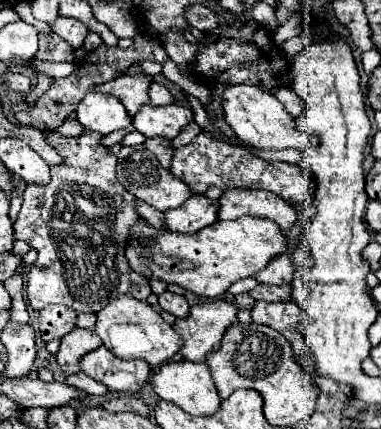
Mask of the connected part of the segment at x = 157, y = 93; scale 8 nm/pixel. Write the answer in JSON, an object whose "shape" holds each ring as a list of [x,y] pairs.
{"shape":[[[152,82],[152,84],[150,84],[150,88],[148,88],[148,96],[150,96],[152,104],[158,104],[158,106],[174,102],[174,98],[172,98],[170,90],[168,90],[166,86],[162,86],[162,84],[156,84],[156,82]]]}

